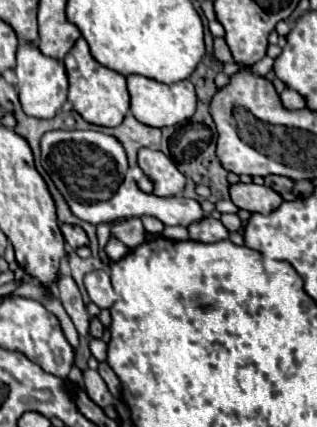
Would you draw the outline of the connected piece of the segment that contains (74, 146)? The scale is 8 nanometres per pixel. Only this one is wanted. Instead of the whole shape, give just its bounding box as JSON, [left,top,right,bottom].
[41,131,205,227]

